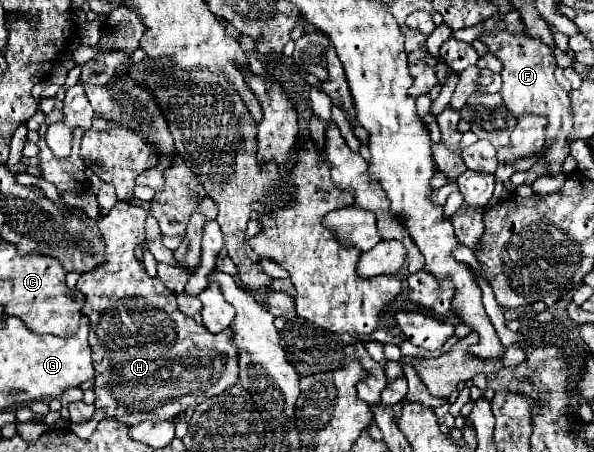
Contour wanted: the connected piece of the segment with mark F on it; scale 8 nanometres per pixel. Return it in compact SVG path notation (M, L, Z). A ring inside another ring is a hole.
M484 32L478 36L480 42L488 46L488 50L502 62L502 88L500 96L504 100L504 106L508 114L512 114L516 120L520 120L526 114L544 116L548 120L546 124L546 150L540 154L538 162L544 160L548 174L556 176L562 172L564 160L570 156L570 142L568 136L572 132L572 108L570 108L570 96L566 90L562 90L554 78L554 54L552 50L542 44L536 38L530 38L526 34L508 34L508 32Z

